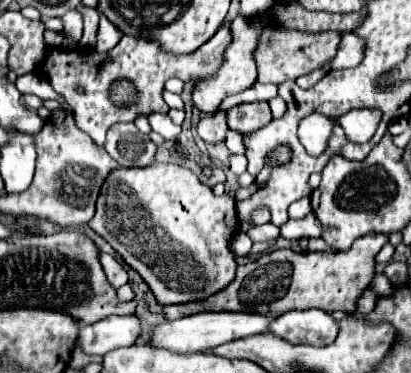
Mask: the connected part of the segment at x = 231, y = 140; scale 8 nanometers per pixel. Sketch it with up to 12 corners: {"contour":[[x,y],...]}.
{"contour":[[228,131],[226,147],[232,153],[246,155],[240,133]]}

